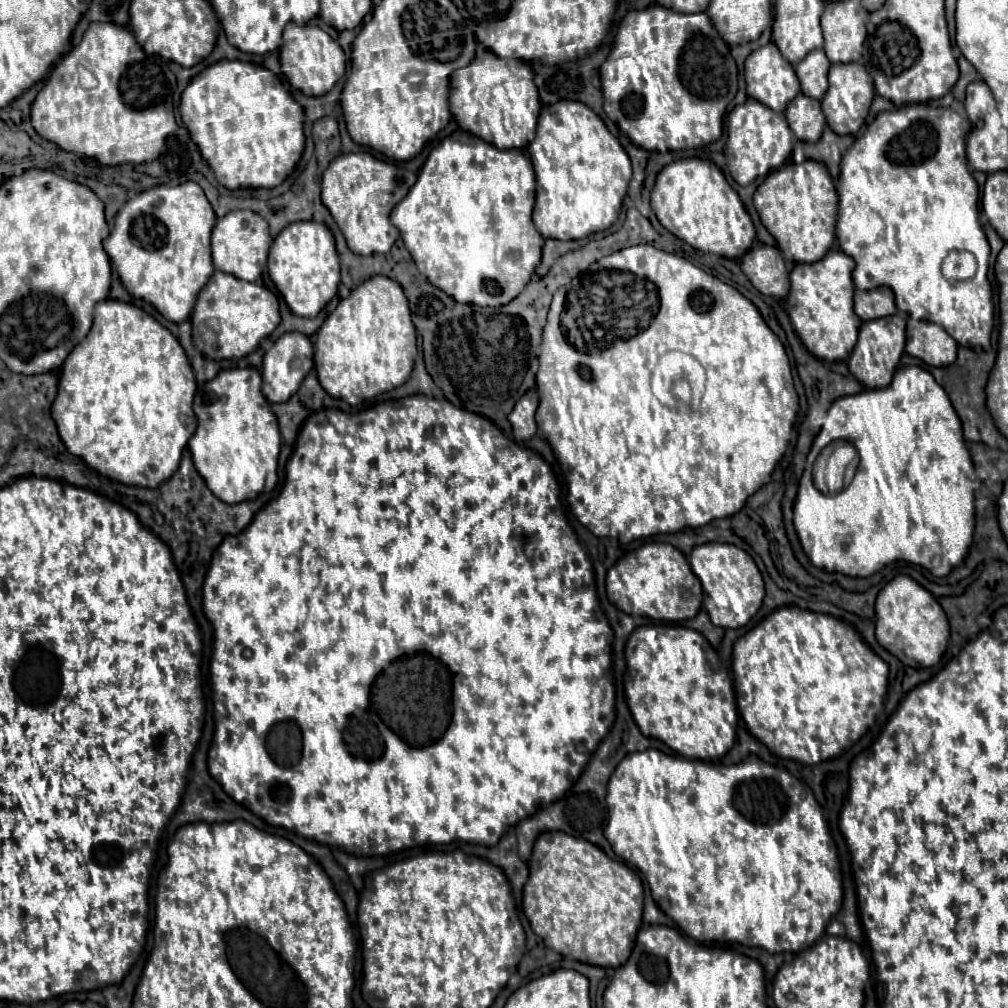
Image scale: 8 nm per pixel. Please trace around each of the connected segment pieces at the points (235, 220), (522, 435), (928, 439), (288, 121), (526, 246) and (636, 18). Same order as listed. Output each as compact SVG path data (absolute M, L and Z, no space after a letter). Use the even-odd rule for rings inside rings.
M232 211L226 217L218 219L212 229L212 261L218 271L236 275L244 281L256 281L266 267L268 249L272 237L268 233L268 223L254 211Z
M530 389L514 405L514 411L508 415L516 443L524 443L536 435L536 419L534 419L536 409L538 409L538 393L534 389Z
M902 367L884 389L836 399L812 445L822 449L838 439L852 443L860 455L854 481L838 495L824 495L814 487L810 475L812 463L806 461L794 501L794 527L812 565L846 577L870 577L892 561L920 565L936 577L948 577L952 569L960 567L972 545L975 490L979 483L964 443L960 417L934 377L922 367Z
M218 61L192 79L180 97L180 113L200 155L226 189L274 189L296 167L304 151L304 111L292 99L280 77L262 65L242 61Z
M458 131L428 155L416 185L392 209L390 223L400 231L404 247L410 251L418 271L428 277L434 287L440 287L458 303L502 307L524 291L542 257L544 239L532 223L534 199L534 169L520 149L500 151L470 133ZM490 281L496 283L496 293L488 291Z
M652 5L622 19L600 79L606 115L634 145L646 151L682 151L720 139L724 113L736 97L738 69L706 13L686 15Z

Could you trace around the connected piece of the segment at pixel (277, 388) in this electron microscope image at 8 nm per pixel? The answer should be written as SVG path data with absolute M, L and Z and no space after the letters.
M286 333L282 335L270 351L266 351L264 355L264 363L262 363L262 391L264 397L270 403L284 403L288 401L300 387L302 379L312 371L312 355L314 355L314 347L312 341L302 335L302 333Z

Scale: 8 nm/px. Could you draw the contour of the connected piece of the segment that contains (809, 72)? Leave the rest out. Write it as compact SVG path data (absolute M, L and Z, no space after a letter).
M816 49L806 55L796 65L796 75L802 85L802 93L812 99L822 99L828 91L828 69L830 61L822 49Z

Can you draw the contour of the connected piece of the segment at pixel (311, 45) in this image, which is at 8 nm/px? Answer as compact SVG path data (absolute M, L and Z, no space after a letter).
M296 23L286 25L280 63L282 63L282 73L288 77L290 85L294 89L300 89L308 97L326 95L346 71L344 51L328 33L324 33L316 25L304 25L304 27Z

